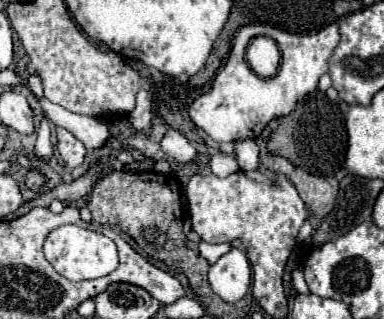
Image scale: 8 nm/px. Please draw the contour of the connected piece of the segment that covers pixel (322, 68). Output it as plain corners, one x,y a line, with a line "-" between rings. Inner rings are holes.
262,23
242,27
236,33
228,61
216,73
210,91
198,97
190,105
188,109
190,119
194,121
196,127
204,129
218,143
238,141
238,139
256,139
272,117
288,115
300,97
312,93
318,87
318,79
328,71
328,59
334,47
338,45
338,41
340,41
338,23
330,23
328,27
316,31
314,35
286,33
282,29
274,29
-
256,35
272,37
280,47
282,63
276,77
272,79
260,79
246,63
246,57
244,57
246,48
250,39
254,39

